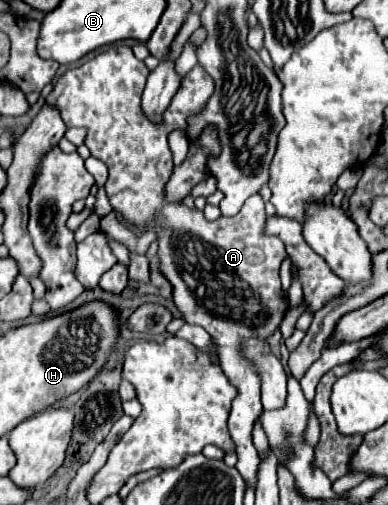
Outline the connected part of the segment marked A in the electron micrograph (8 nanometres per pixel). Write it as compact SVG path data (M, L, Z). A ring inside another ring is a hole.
M116 45L94 59L82 63L80 67L68 69L56 83L52 93L46 97L46 105L56 107L62 115L62 121L66 127L84 127L86 139L84 145L90 149L90 153L104 161L108 167L108 181L104 185L106 195L110 199L110 205L136 227L142 231L156 231L158 233L158 243L160 243L160 269L166 275L166 279L174 285L174 303L182 315L182 319L190 325L200 325L204 327L212 341L216 343L216 351L220 357L220 367L224 375L234 383L238 395L232 401L232 411L228 419L228 431L234 439L236 453L238 453L238 463L236 469L244 477L244 481L252 487L256 487L256 469L258 469L258 451L252 443L252 425L256 417L262 413L262 403L260 403L260 377L258 373L250 367L250 363L242 357L240 353L240 343L250 337L258 339L268 339L282 323L284 311L286 311L286 297L280 287L280 263L286 259L286 249L284 243L278 237L264 235L264 225L266 225L266 213L264 213L264 201L260 195L252 195L246 199L244 207L240 209L238 215L234 217L218 217L216 221L208 221L202 211L190 209L184 203L166 203L164 199L164 185L166 179L172 173L172 153L168 149L168 133L174 129L186 129L188 115L198 113L210 95L214 93L214 81L206 71L202 71L200 65L196 65L184 79L180 89L176 91L170 107L164 113L164 123L156 125L150 123L150 119L142 113L140 107L140 97L144 91L146 80L150 71L148 67L138 61L132 53L130 47L126 45Z

